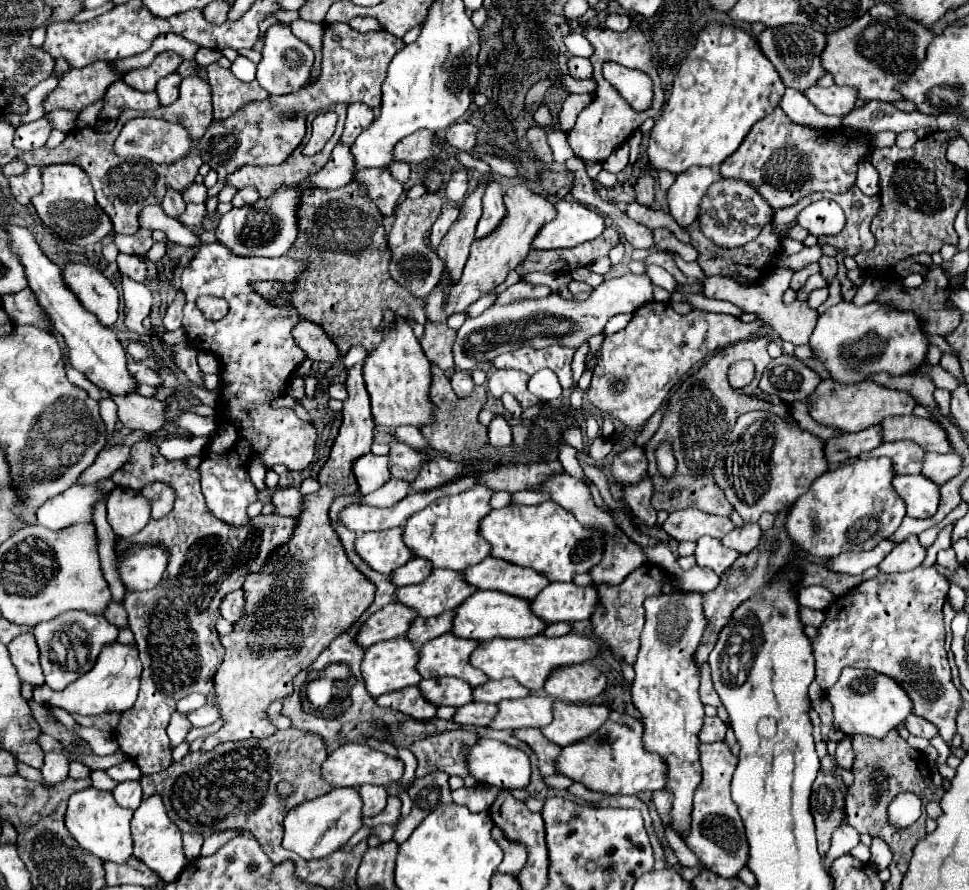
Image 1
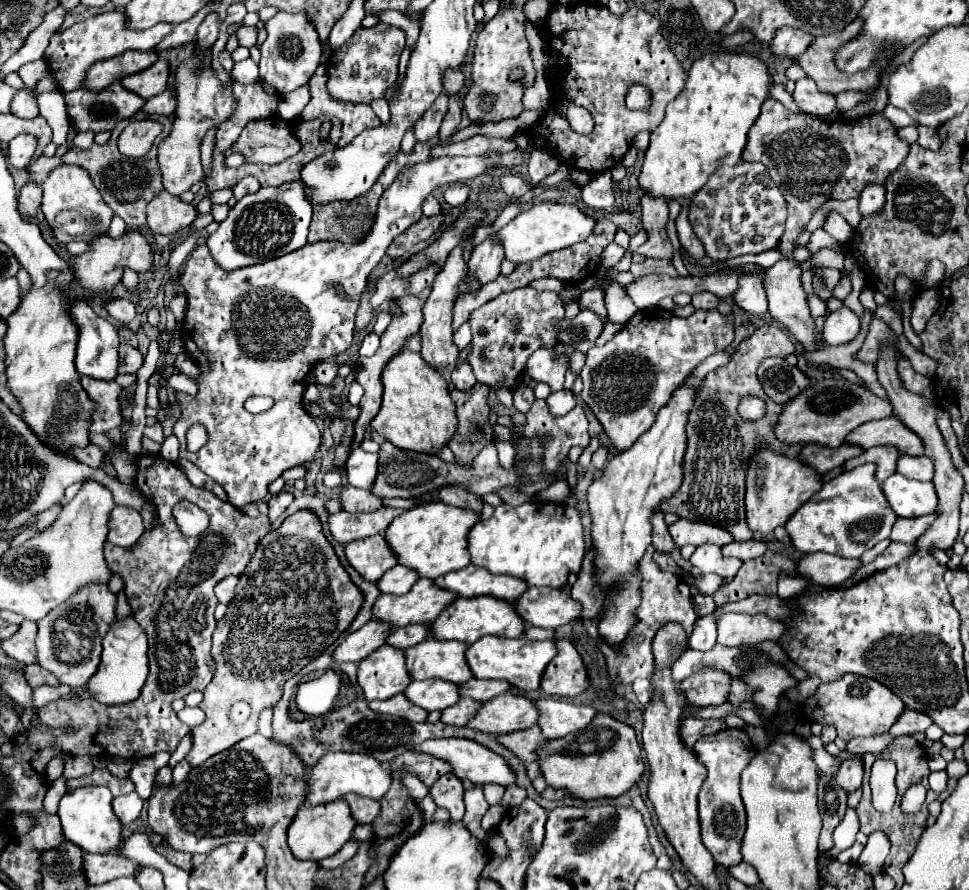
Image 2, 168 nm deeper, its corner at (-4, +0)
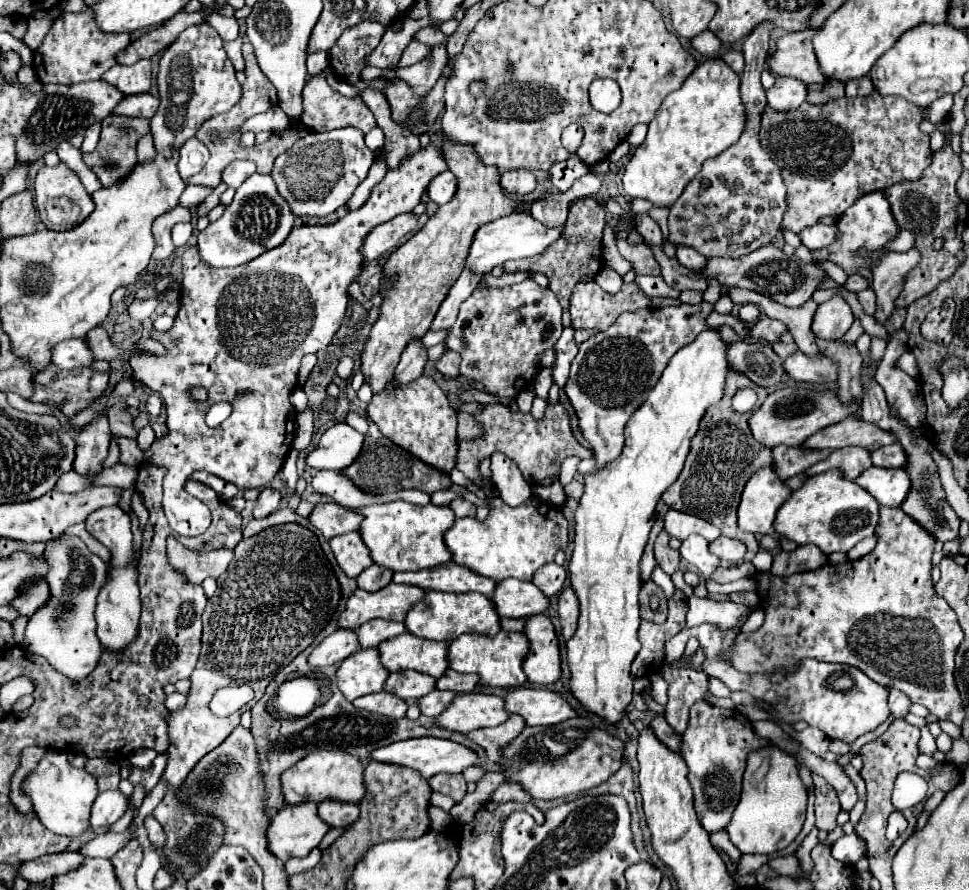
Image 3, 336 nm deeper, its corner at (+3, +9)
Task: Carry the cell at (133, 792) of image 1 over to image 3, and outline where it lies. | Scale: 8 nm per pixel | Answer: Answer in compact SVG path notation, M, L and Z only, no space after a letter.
M119 789L97 795L97 799L91 807L91 819L89 819L91 829L99 829L99 827L115 823L125 813L127 803L129 803L129 799Z

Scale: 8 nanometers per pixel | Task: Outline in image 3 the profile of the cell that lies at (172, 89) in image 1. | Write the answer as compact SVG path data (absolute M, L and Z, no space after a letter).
M149 93L129 95L129 97L123 97L121 103L113 109L113 115L151 119L151 117L155 115L157 107L159 107L159 99L155 99L155 97L149 95Z

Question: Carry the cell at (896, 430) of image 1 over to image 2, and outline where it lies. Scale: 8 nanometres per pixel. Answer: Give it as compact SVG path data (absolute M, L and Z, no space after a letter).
M890 416L884 420L872 420L868 424L862 424L852 434L846 436L846 442L860 444L862 448L896 446L904 454L924 456L924 442L908 426L900 424L898 416Z

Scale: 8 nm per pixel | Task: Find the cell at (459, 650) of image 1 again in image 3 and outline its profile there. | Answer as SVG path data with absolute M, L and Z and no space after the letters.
M403 631L395 639L387 639L385 643L379 643L377 649L379 649L381 665L389 673L413 669L439 679L449 669L447 643L425 641L421 637L411 635L409 631Z

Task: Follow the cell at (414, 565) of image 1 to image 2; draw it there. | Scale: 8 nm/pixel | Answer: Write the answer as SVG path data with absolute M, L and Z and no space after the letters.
M398 564L398 566L390 568L390 570L380 578L378 588L380 588L382 592L388 592L388 594L406 594L416 580L418 580L416 572L412 572L412 570L404 568L402 564Z

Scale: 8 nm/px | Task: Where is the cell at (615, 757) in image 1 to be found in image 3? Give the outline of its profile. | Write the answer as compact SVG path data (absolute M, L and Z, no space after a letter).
M573 717L549 727L525 727L513 743L501 747L501 771L507 783L521 785L533 799L561 799L605 783L623 759L623 743L593 725L589 717Z

